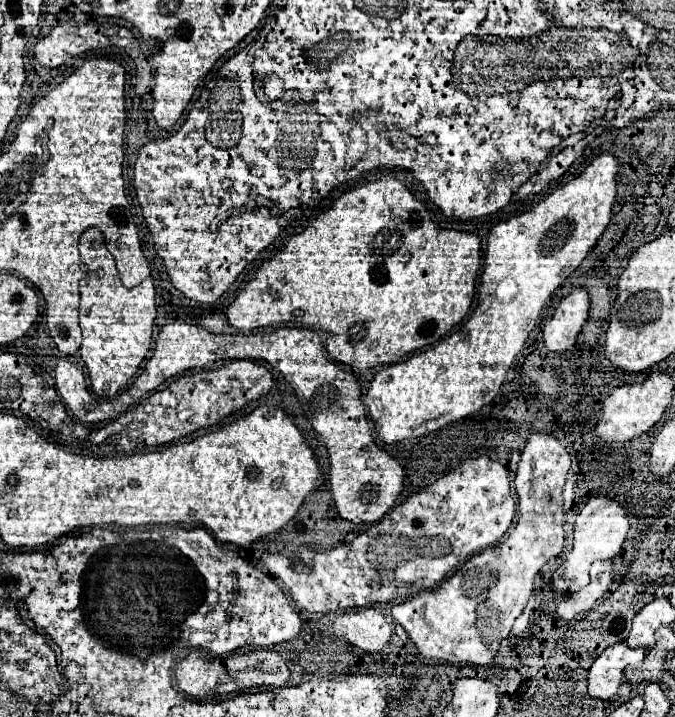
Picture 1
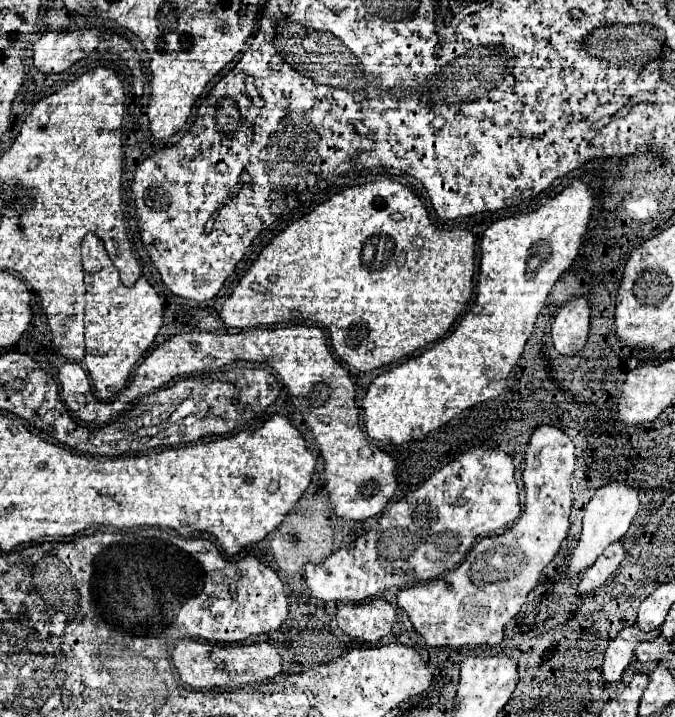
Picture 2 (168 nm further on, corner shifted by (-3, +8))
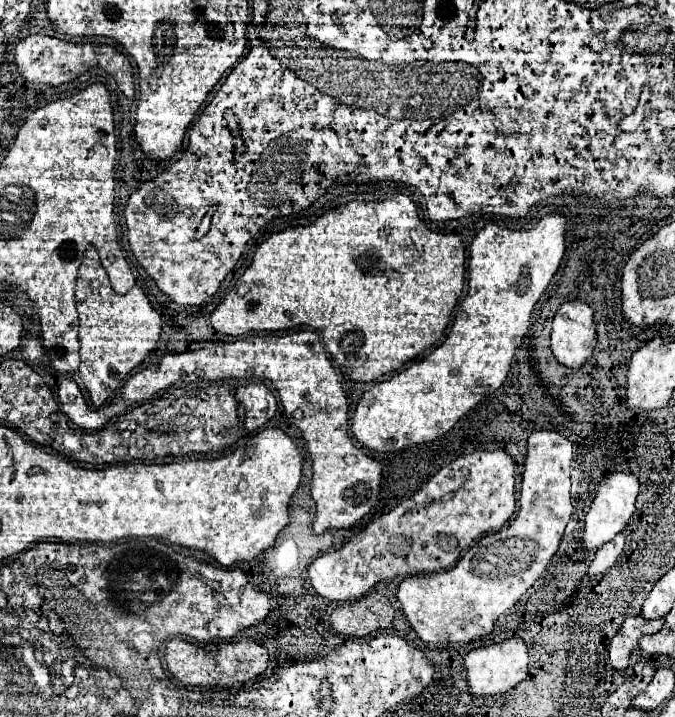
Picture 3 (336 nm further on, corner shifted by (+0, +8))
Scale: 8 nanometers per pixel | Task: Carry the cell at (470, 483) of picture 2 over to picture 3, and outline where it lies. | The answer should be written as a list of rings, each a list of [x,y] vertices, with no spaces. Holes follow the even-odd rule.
[[[479,450],[473,454],[461,456],[451,464],[443,466],[439,472],[435,472],[415,494],[411,494],[409,498],[403,498],[391,512],[379,516],[377,522],[371,522],[363,530],[365,538],[357,534],[341,550],[321,554],[309,566],[311,584],[317,590],[317,594],[327,600],[353,602],[365,596],[383,578],[413,576],[421,572],[443,572],[451,568],[459,560],[461,552],[473,546],[483,534],[501,530],[509,522],[515,510],[513,486],[515,486],[515,462],[507,452]]]

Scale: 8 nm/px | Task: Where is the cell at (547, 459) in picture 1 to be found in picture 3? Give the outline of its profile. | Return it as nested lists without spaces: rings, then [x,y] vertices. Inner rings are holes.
[[[551,430],[533,432],[529,436],[529,452],[525,460],[525,472],[521,480],[521,496],[519,496],[519,512],[517,518],[495,534],[481,538],[473,544],[465,556],[447,572],[435,574],[419,574],[409,576],[399,584],[397,598],[403,606],[405,616],[409,618],[417,636],[427,644],[449,644],[449,642],[471,642],[477,636],[487,636],[495,628],[495,620],[513,608],[517,600],[535,584],[535,580],[543,574],[553,554],[559,548],[559,538],[565,532],[565,524],[573,514],[571,506],[571,444],[565,436]]]

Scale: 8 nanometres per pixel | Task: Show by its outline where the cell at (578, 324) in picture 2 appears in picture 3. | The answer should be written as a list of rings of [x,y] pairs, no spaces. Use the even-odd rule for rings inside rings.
[[[579,300],[567,302],[559,308],[553,320],[551,350],[559,364],[567,368],[581,368],[597,346],[597,328],[593,310]]]

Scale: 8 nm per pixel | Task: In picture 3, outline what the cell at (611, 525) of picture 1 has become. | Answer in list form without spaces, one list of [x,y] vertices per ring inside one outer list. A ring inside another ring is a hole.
[[[629,472],[610,474],[609,478],[599,486],[599,492],[597,492],[597,496],[591,504],[591,510],[587,514],[587,520],[585,520],[585,538],[583,538],[585,550],[595,552],[605,542],[613,540],[615,534],[627,526],[629,518],[635,514],[637,492],[639,492],[639,480],[637,480],[637,476],[633,476]]]

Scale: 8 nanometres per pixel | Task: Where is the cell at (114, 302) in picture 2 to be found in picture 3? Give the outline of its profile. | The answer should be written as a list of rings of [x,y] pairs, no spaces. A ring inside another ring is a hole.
[[[87,246],[79,266],[75,298],[81,342],[79,376],[85,390],[89,392],[91,404],[99,408],[123,386],[127,376],[145,360],[145,356],[155,350],[161,336],[161,316],[151,308],[145,292],[139,286],[129,290],[125,296],[113,292],[93,246]]]

